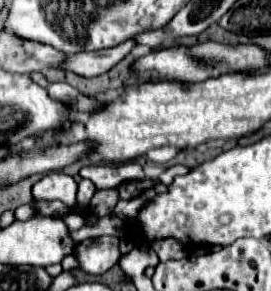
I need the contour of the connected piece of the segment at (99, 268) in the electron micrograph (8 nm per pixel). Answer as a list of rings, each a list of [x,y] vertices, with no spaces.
[[[118,238],[84,240],[76,246],[76,258],[80,268],[88,274],[104,274],[120,260]]]

